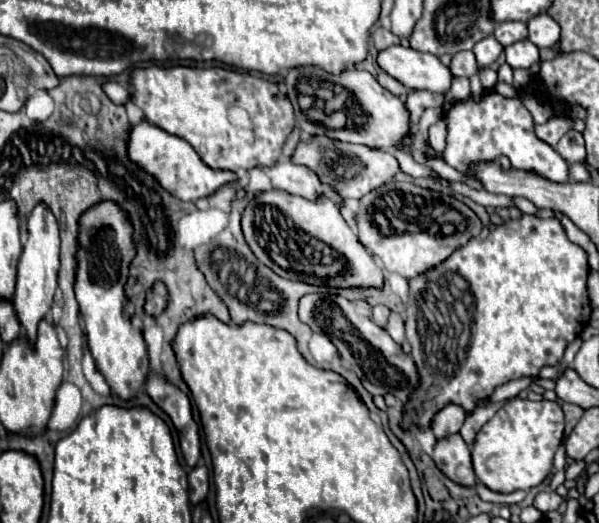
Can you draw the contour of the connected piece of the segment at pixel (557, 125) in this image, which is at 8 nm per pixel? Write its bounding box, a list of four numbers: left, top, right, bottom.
[535,116,571,148]

